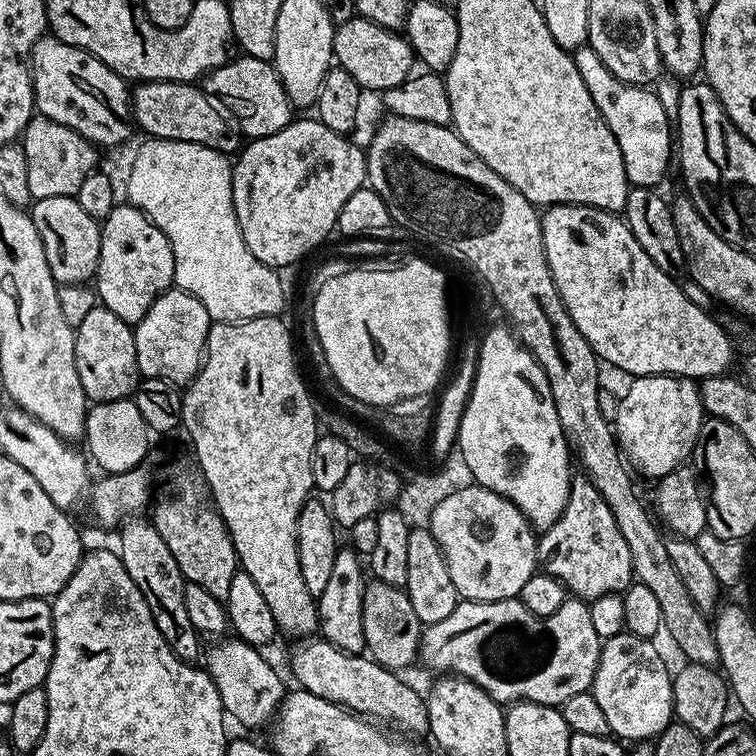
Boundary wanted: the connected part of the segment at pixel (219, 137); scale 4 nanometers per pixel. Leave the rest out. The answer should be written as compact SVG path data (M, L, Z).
M146 80L137 83L131 93L134 124L139 131L141 128L145 132L145 137L194 142L225 154L241 151L240 133L229 120L218 114L218 110L214 110L214 106L210 106L210 98L206 98L203 87L183 80Z

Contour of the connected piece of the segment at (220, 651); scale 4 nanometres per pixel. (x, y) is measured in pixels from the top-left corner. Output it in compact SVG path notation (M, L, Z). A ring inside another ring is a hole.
M239 638L226 639L213 643L216 645L209 650L206 663L206 671L218 690L218 698L222 698L225 713L248 728L271 725L286 695L283 678L259 647L252 647Z

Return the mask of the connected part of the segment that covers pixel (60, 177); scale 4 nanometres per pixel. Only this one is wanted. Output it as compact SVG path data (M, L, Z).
M39 114L24 127L22 143L26 150L26 167L30 169L30 194L33 201L55 196L75 196L76 191L86 182L90 173L97 171L97 145L92 144L82 134L70 130Z

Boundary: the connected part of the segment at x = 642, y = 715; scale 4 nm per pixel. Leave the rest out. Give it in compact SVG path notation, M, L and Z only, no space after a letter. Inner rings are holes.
M620 630L617 636L603 641L600 646L600 657L594 674L594 682L590 691L598 698L598 707L603 711L606 722L610 722L610 733L624 742L648 742L660 735L666 726L673 723L672 710L672 677L668 672L660 652L651 639L635 636L633 632Z

